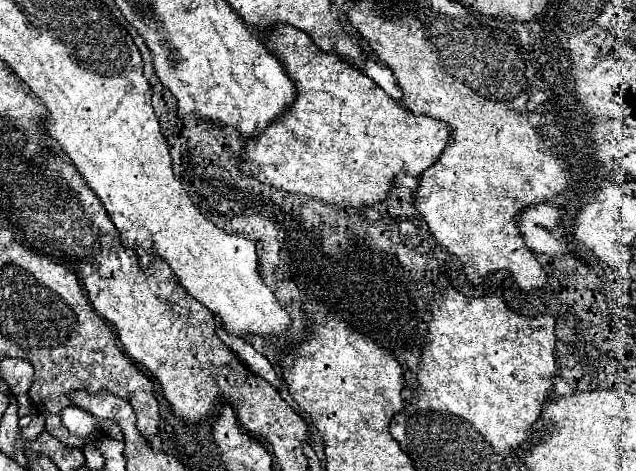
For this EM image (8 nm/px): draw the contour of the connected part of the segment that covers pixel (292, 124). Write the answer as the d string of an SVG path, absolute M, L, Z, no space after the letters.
M277 25L267 33L269 51L277 55L291 79L297 81L297 103L289 113L273 121L257 139L249 139L245 145L245 157L241 169L255 175L259 181L277 185L283 191L295 191L309 195L331 207L363 209L373 207L389 199L393 179L399 175L419 177L427 167L437 163L439 155L449 143L451 129L433 117L409 113L395 99L391 99L373 79L363 75L333 53L321 51L307 33L291 27Z

